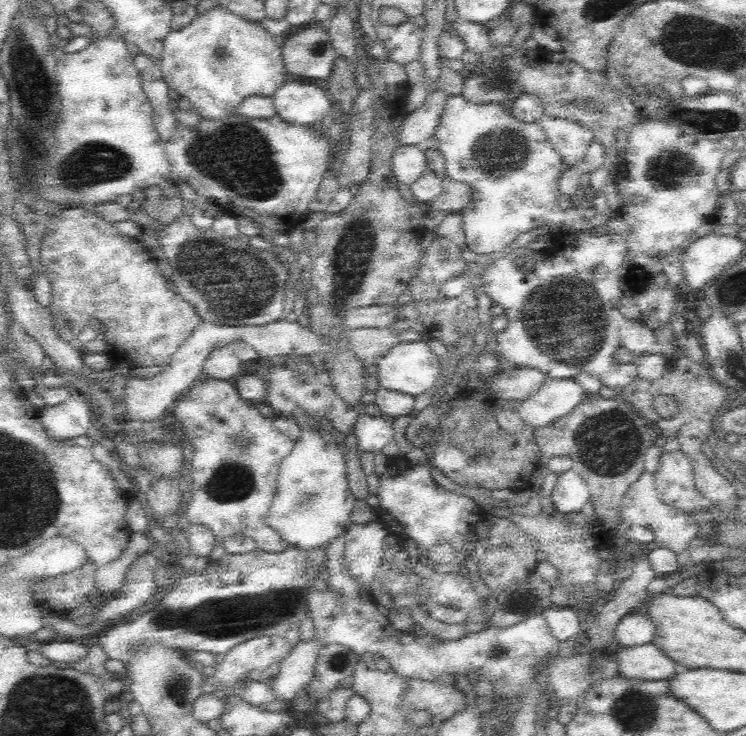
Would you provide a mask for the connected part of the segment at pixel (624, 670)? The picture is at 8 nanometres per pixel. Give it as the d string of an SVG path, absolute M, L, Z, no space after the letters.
M654 644L618 648L612 660L618 662L618 676L628 680L670 680L680 668Z

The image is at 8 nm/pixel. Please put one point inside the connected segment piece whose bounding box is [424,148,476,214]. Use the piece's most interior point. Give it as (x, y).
(456, 197)

